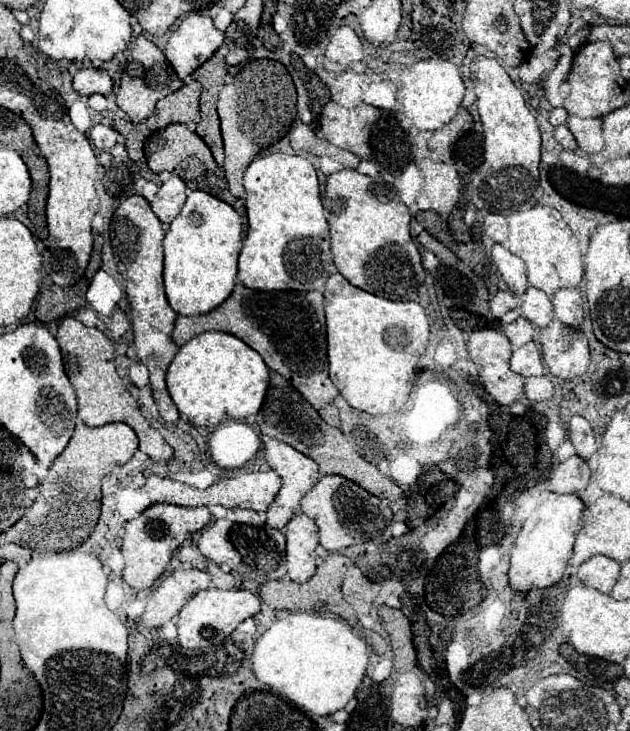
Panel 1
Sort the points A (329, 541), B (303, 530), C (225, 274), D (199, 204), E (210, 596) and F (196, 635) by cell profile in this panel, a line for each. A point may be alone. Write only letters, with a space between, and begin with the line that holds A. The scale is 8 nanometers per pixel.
A
B
C D
E F

